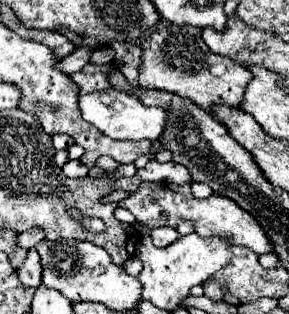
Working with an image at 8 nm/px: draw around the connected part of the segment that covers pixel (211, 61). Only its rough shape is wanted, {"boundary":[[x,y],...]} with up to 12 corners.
{"boundary":[[197,28],[143,40],[141,86],[209,114],[241,108],[253,74],[209,52]]}

